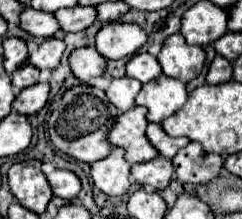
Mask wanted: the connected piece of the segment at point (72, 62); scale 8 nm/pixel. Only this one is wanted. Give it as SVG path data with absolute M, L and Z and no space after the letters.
M89 46L73 50L69 56L69 66L75 78L79 78L81 82L89 82L91 78L101 76L105 72L103 56L97 52L97 48L89 48Z

